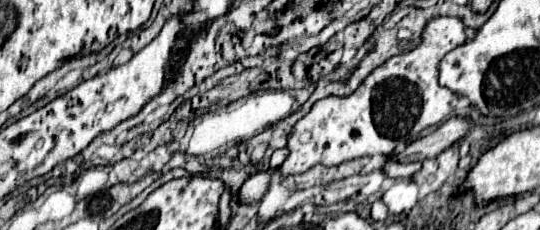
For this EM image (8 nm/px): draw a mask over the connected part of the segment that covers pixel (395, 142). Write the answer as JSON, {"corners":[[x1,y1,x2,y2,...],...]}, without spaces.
{"corners":[[435,17,435,19,427,21,427,25,421,33,421,43,417,47,413,47,407,53,393,55,383,65,375,67,363,79,359,89,355,89,355,93,351,93,347,97,329,95,325,99,319,99,311,107,311,111,293,125,293,129,289,133,289,145,287,145,289,157,279,167,279,173,293,175,293,173,305,173,307,169,311,169,317,163,339,165,343,161,349,161,355,157,365,157,365,155,369,155,369,157,391,155,391,153,403,149,407,143,411,143,419,131,433,127,433,125,441,123,443,119,447,119,459,97,453,91,449,91,437,83,437,67,447,51,455,49,457,45,461,45,465,41,467,41,465,25,457,17]]}

